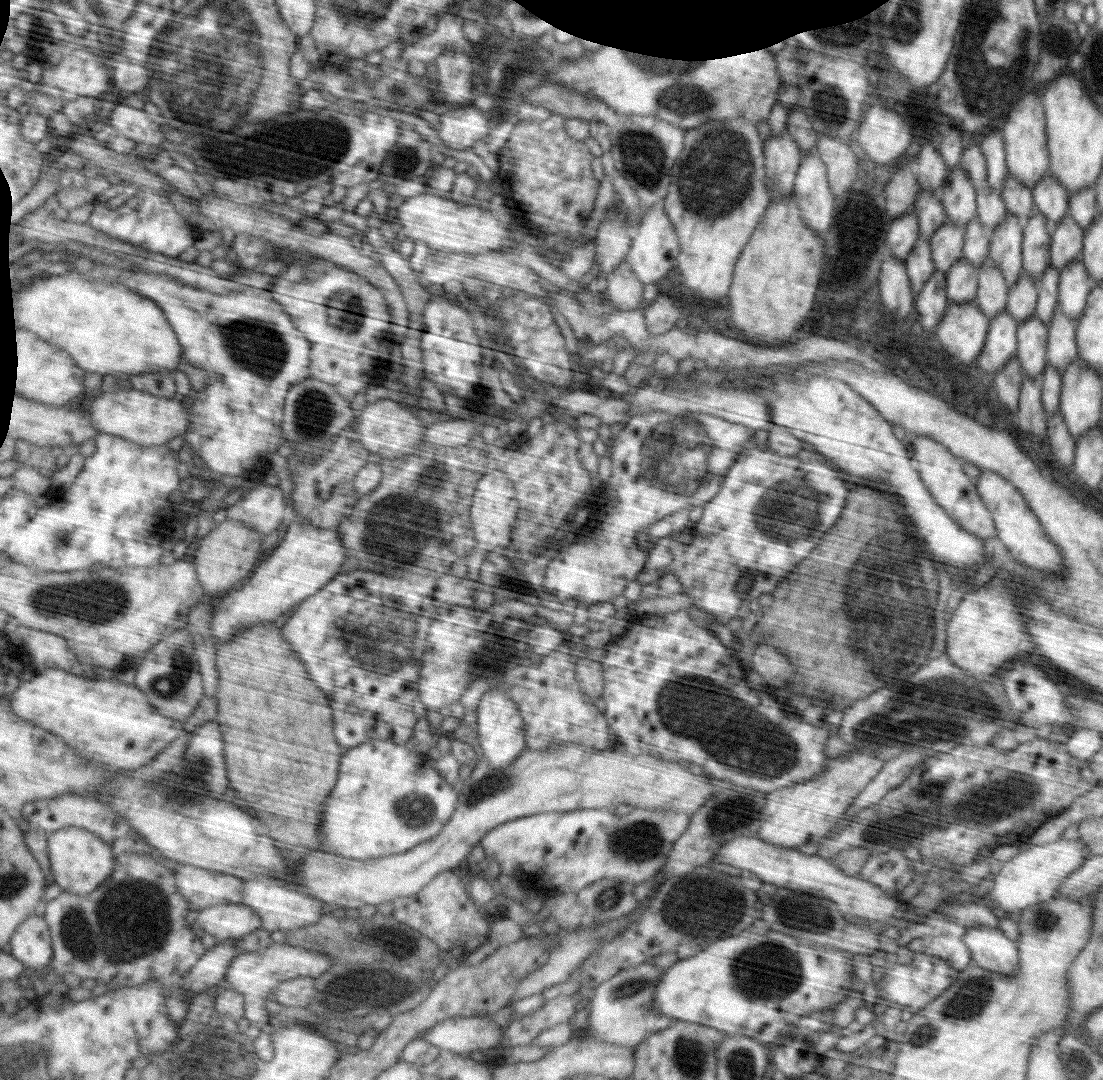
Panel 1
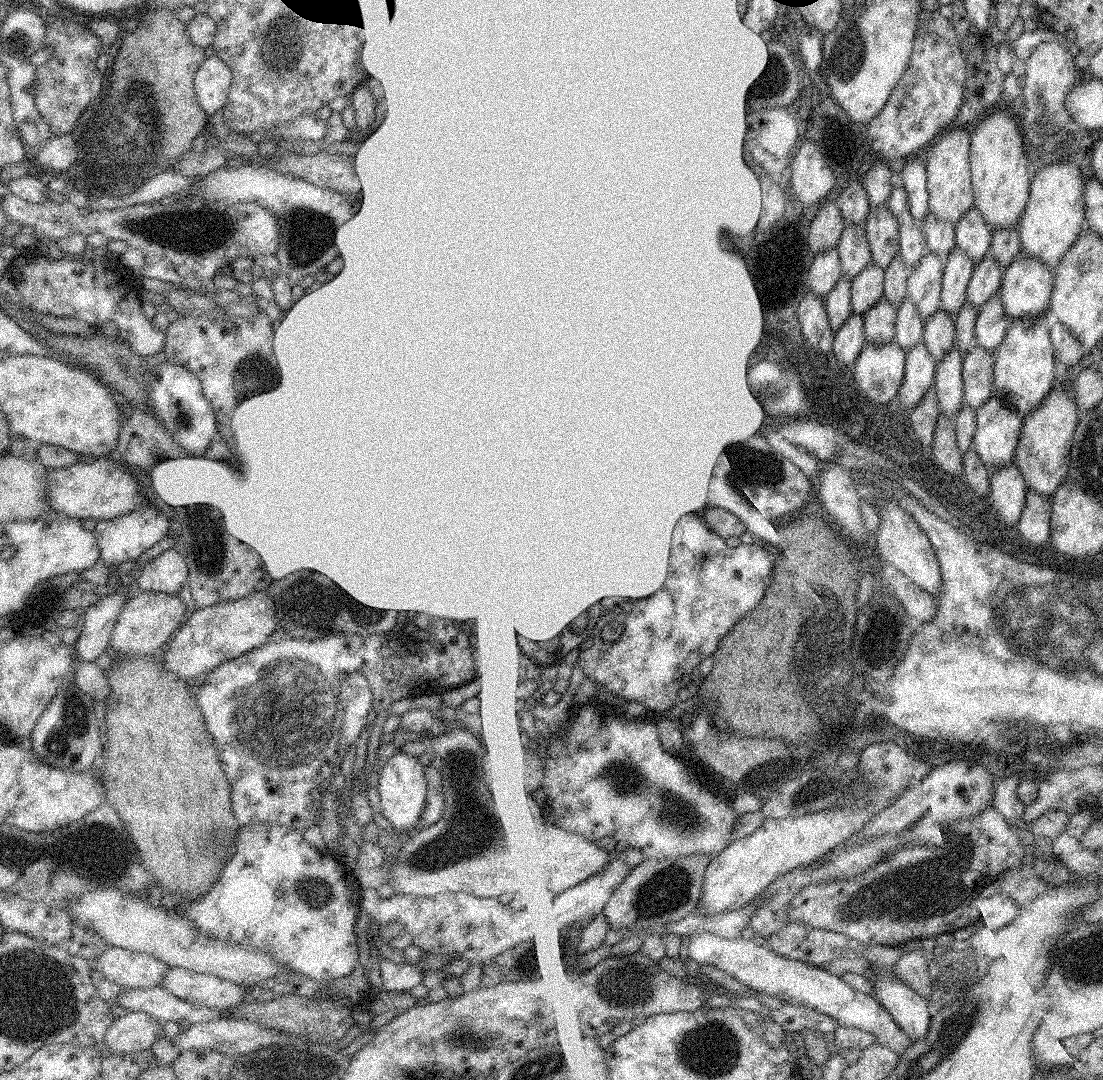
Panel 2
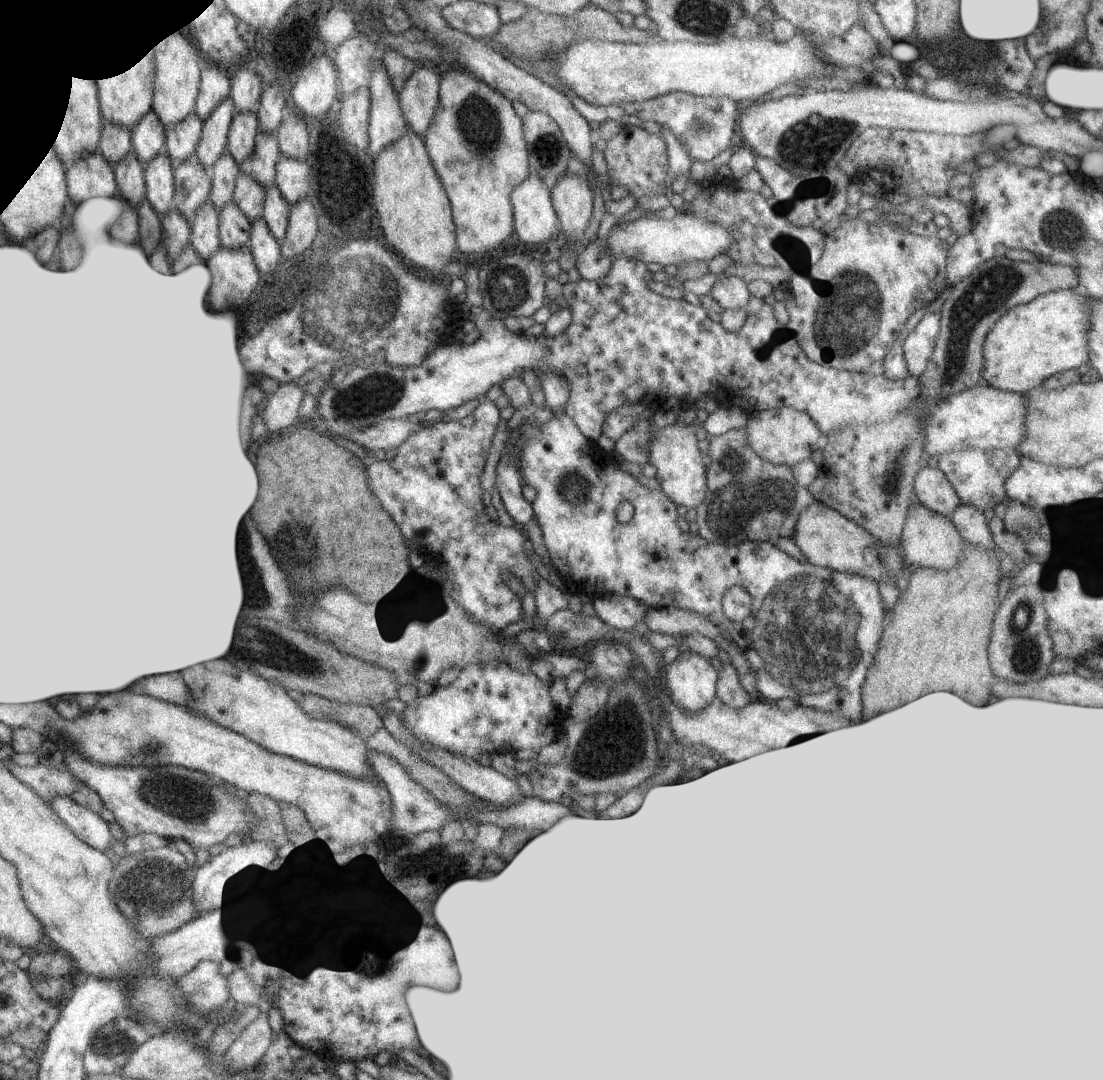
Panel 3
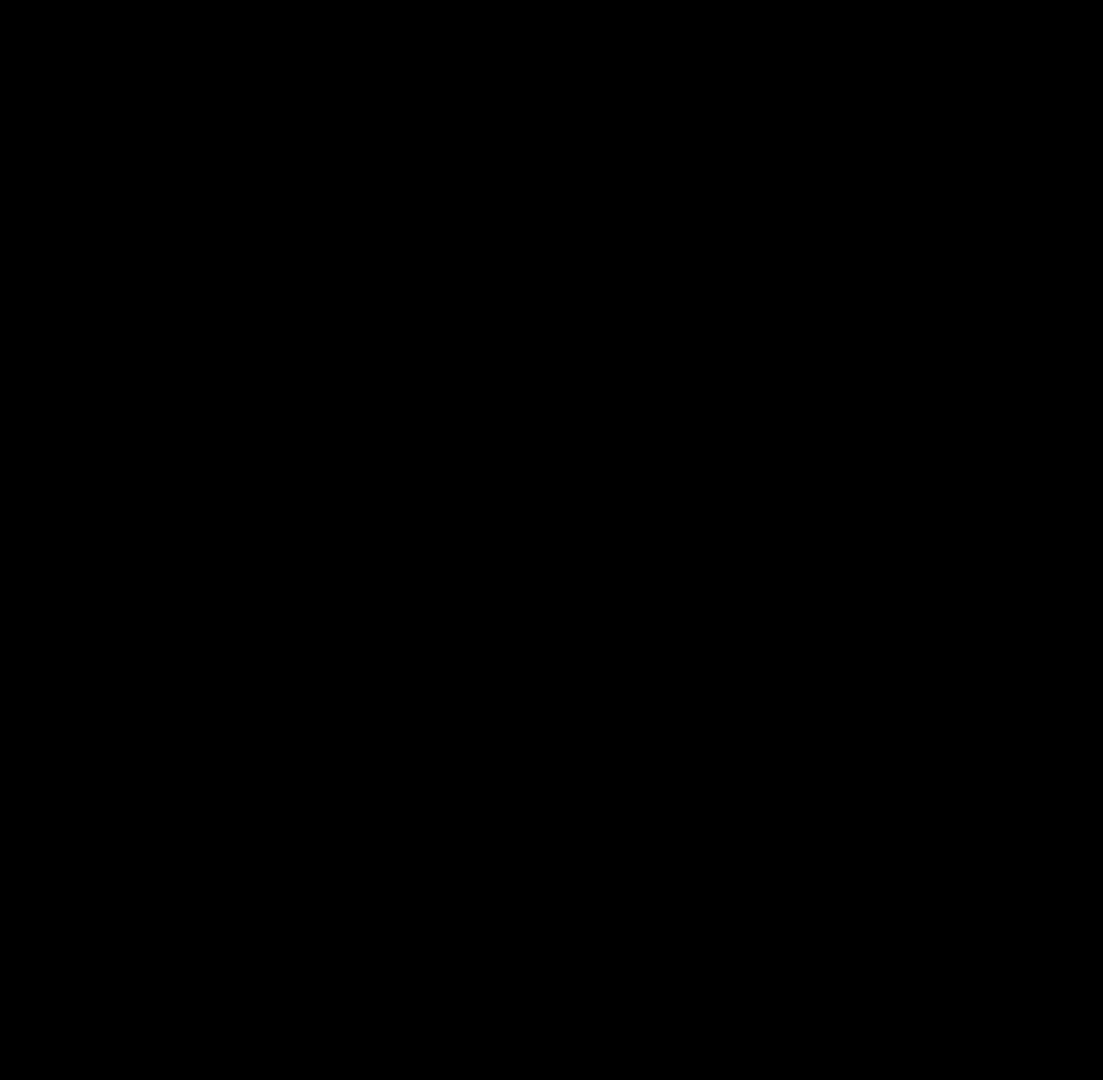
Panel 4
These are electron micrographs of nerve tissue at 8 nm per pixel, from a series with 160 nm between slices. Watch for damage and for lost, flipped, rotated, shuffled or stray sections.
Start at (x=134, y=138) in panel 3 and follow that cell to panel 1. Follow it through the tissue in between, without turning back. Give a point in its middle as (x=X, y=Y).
(x=1050, y=199)

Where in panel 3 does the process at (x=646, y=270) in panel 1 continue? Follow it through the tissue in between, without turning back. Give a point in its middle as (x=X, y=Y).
(x=534, y=217)

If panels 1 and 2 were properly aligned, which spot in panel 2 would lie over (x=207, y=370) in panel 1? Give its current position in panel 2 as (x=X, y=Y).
(x=128, y=444)

